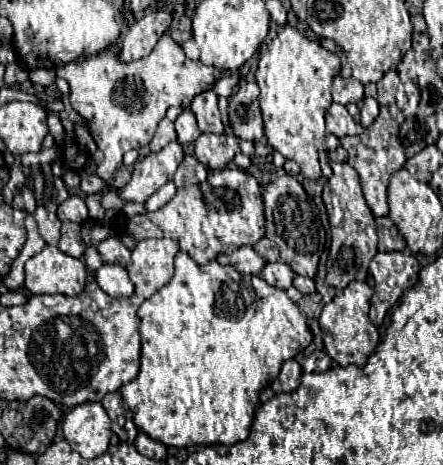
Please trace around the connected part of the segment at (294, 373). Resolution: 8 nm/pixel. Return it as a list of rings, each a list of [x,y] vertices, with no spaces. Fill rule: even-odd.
[[[296,360],[284,362],[280,376],[272,382],[272,390],[274,392],[294,392],[300,384],[300,374],[302,374],[302,368]]]

